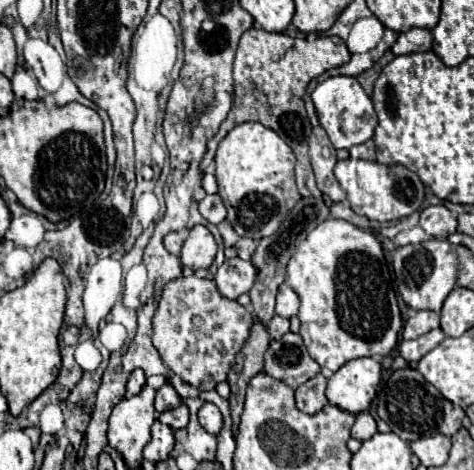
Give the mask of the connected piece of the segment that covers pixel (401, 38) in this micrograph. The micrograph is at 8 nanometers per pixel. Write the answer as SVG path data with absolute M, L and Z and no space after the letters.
M410 28L408 32L398 34L392 52L398 54L412 54L412 52L428 52L432 48L432 32L426 28Z

